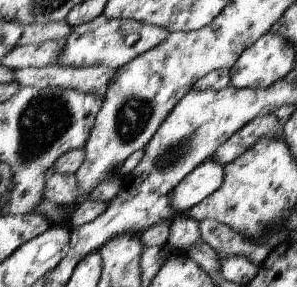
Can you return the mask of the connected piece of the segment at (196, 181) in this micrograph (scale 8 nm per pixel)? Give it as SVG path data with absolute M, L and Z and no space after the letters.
M216 160L201 163L172 190L171 201L177 213L186 215L191 207L199 204L222 185L225 178L224 165Z

